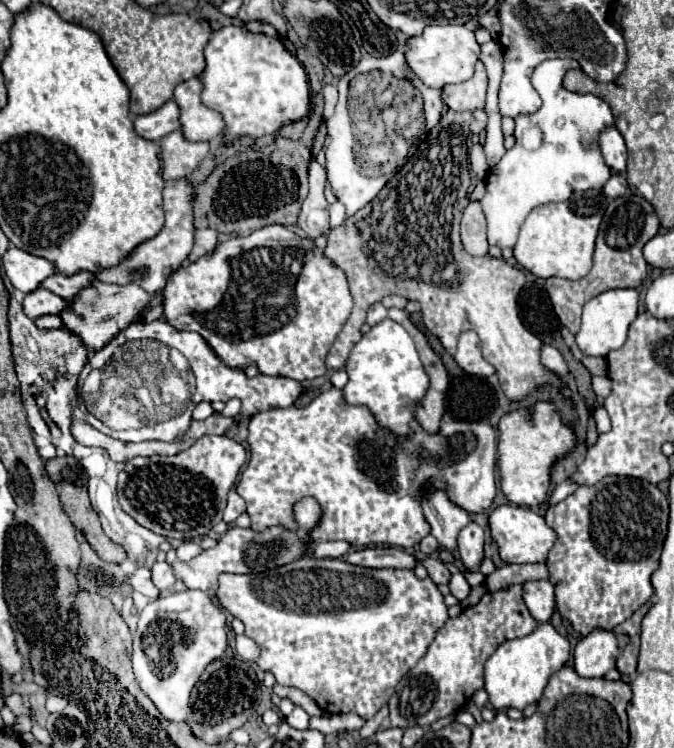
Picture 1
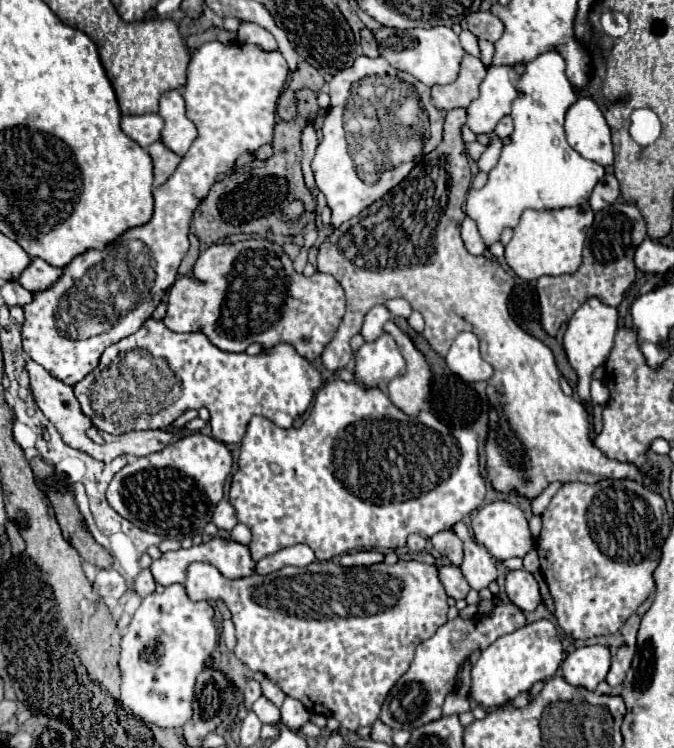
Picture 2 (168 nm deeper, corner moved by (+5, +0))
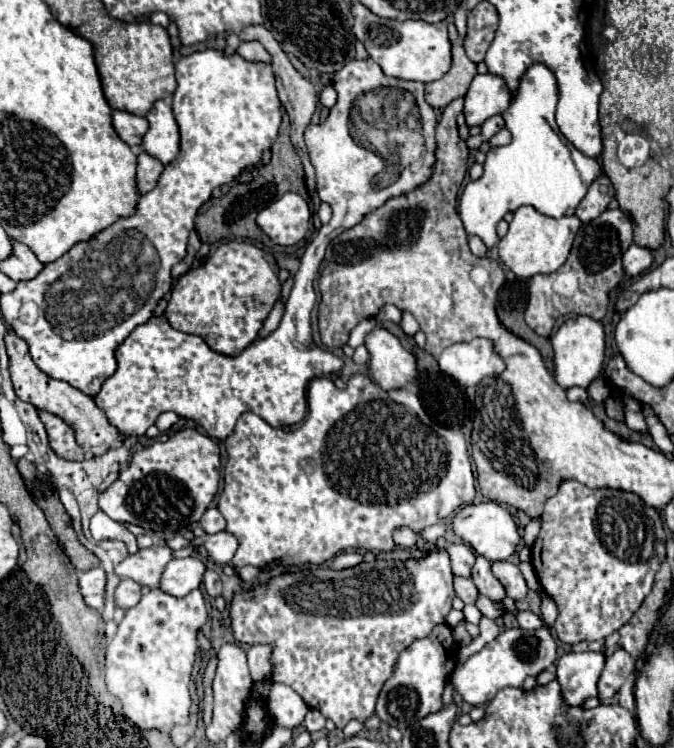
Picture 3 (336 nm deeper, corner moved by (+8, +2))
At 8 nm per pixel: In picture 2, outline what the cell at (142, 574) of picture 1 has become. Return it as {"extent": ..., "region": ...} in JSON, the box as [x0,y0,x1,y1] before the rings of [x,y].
{"extent":[94,570,126,598],"region":[[[100,570],[94,578],[94,590],[102,598],[120,598],[126,592],[126,582],[116,570]]]}

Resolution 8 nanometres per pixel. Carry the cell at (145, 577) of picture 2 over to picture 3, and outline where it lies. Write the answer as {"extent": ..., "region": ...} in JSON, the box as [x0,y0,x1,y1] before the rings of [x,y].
{"extent":[115,580,141,608],"region":[[[121,580],[115,590],[115,602],[119,608],[131,608],[141,600],[141,584],[135,580]]]}

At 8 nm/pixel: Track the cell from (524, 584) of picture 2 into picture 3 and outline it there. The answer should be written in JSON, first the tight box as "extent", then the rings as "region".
{"extent":[493,560,527,602],"region":[[[507,560],[503,562],[493,562],[493,574],[497,576],[497,580],[505,586],[505,592],[509,598],[513,598],[515,602],[525,600],[527,596],[527,582],[523,578],[523,574],[519,572],[519,568]]]}

